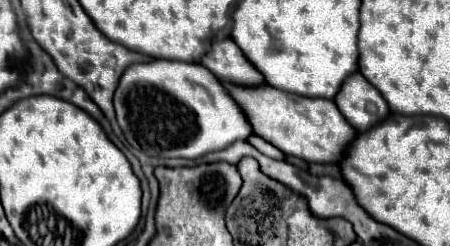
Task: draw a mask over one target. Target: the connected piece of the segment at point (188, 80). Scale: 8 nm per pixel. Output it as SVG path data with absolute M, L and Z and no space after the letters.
M153 59L149 63L129 65L119 79L113 105L117 113L117 123L129 145L149 157L197 159L205 153L225 149L235 141L245 141L253 133L249 121L243 117L243 111L237 109L237 103L229 97L221 81L217 81L215 75L211 75L203 65L197 63Z

